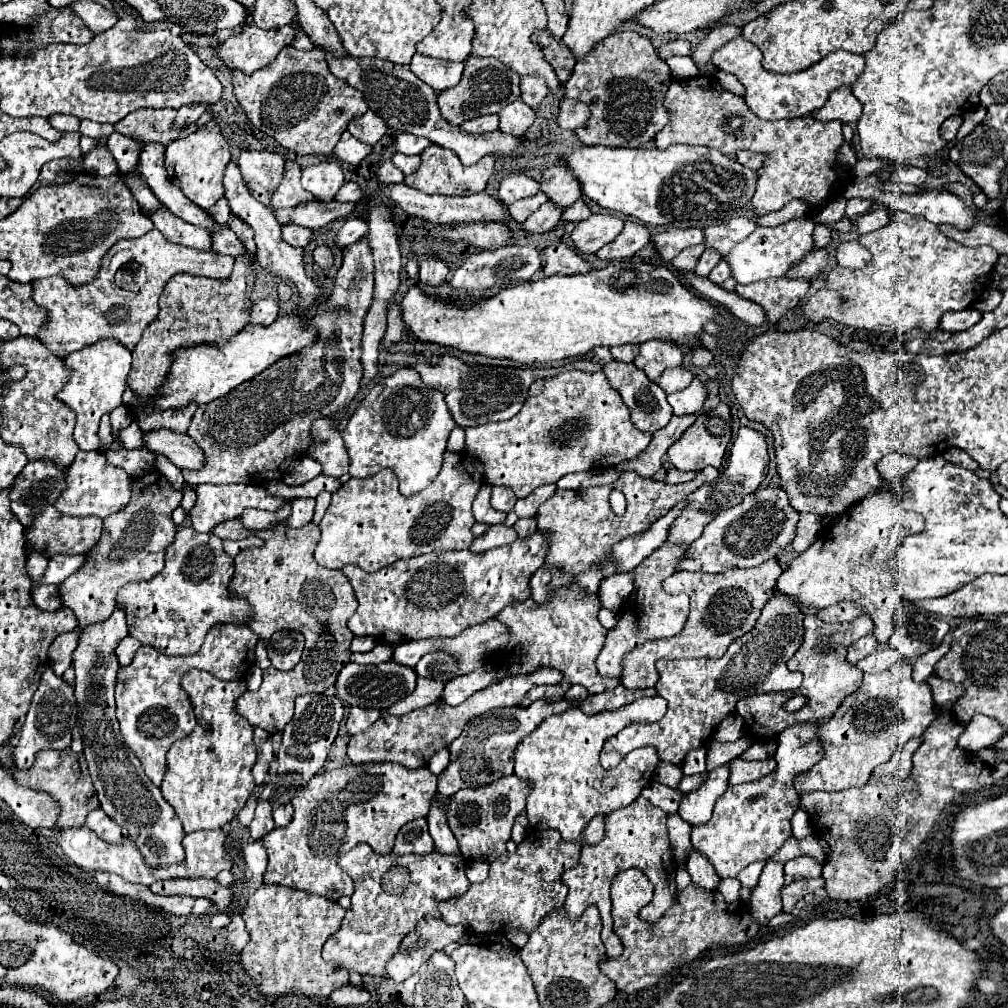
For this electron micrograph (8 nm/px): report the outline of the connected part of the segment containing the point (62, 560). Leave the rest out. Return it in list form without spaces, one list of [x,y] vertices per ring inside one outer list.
[[[60,554],[52,556],[50,564],[46,568],[46,574],[42,578],[42,584],[60,584],[64,582],[74,570],[82,568],[82,562],[86,562],[86,554]]]

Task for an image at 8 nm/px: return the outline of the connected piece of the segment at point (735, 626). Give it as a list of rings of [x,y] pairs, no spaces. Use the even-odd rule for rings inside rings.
[[[772,558],[756,568],[732,568],[720,574],[706,572],[676,572],[664,580],[664,590],[670,594],[690,596],[690,616],[686,628],[674,638],[662,638],[646,642],[634,648],[622,660],[622,684],[626,688],[654,688],[658,682],[656,662],[660,658],[680,660],[680,658],[720,658],[728,646],[746,634],[758,620],[766,602],[776,594],[776,580],[782,574],[780,564]]]

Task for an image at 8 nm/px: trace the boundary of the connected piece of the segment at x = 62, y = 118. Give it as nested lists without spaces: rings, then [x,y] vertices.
[[[52,114],[48,116],[48,122],[60,132],[76,132],[80,128],[80,120],[70,114]]]

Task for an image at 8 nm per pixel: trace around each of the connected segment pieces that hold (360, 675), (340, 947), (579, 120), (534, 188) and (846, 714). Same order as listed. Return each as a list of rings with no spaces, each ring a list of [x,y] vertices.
[[[348,662],[342,672],[338,674],[336,680],[336,696],[346,704],[346,706],[360,706],[360,708],[378,708],[378,710],[386,710],[392,704],[400,702],[402,698],[406,698],[408,694],[412,694],[412,690],[416,688],[416,672],[408,666],[396,664],[396,662],[382,662],[382,664],[356,664],[356,662]]]
[[[358,844],[340,858],[340,866],[354,880],[352,906],[346,910],[342,928],[326,940],[322,956],[328,962],[334,960],[344,966],[354,986],[388,980],[386,962],[398,952],[402,938],[406,938],[426,914],[440,920],[440,902],[462,896],[470,886],[466,862],[458,856],[442,856],[438,852],[424,856],[378,856],[368,844]]]
[[[564,98],[560,102],[560,114],[558,114],[560,128],[578,130],[578,128],[586,126],[586,118],[590,118],[590,110],[586,110],[586,106],[582,106],[582,102],[570,100],[570,98]]]
[[[514,174],[514,176],[508,176],[500,182],[500,190],[498,190],[498,198],[506,204],[512,204],[520,198],[526,198],[526,196],[534,196],[536,192],[540,190],[538,186],[538,180],[526,176],[526,174]]]
[[[896,664],[882,674],[864,674],[862,686],[840,704],[828,722],[818,726],[816,736],[822,742],[824,756],[814,768],[794,778],[798,794],[814,790],[838,792],[850,786],[864,786],[878,764],[888,762],[900,746],[924,734],[936,718],[938,708],[932,700],[930,686],[916,684],[910,672],[910,664]]]

